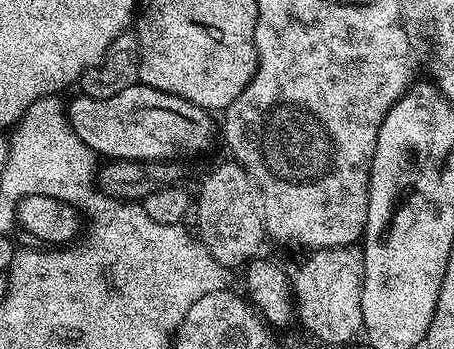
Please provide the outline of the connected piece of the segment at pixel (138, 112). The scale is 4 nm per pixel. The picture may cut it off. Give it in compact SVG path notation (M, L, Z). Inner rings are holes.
M138 81L123 93L115 93L115 97L106 99L89 99L78 94L77 99L68 100L67 114L71 129L89 146L93 154L109 161L138 161L137 159L185 159L188 155L201 155L213 147L213 138L218 138L219 127L213 124L214 116L204 111L199 105L187 101L183 97L175 97L171 93L163 93L159 89L146 87Z

